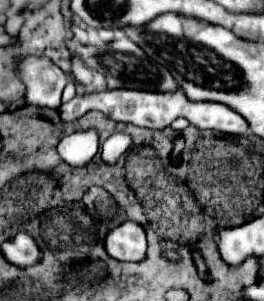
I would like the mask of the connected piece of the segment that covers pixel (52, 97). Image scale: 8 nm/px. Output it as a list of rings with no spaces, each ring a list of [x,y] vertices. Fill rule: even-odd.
[[[24,57],[18,75],[26,85],[26,103],[34,107],[60,107],[60,95],[68,77],[46,57]]]

